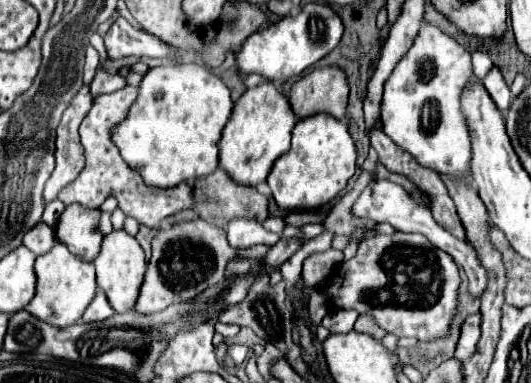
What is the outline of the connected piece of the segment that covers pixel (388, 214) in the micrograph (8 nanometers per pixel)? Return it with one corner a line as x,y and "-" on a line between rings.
372,180
370,186
366,188
366,192
362,192
362,196
354,202
352,214
354,214
356,218
368,218
368,220
372,220
372,222
376,222
376,224
378,224
378,222
388,222
388,224
396,226
396,228
402,230
402,232
420,232
420,234
424,234
436,248
440,248
440,250
444,250
446,254
450,254
450,256
454,258
454,262
456,262
460,268
464,268
464,272
466,272
466,276
468,276
468,292
470,292
474,298
480,298
480,296
482,296
482,290
486,288
486,282
488,282
488,280
486,280
484,268
482,268
480,262
476,260
474,250
472,250
466,242
454,238
448,230
444,230
444,228
432,218
432,214
428,212
428,208
418,206
418,204
404,192
404,188
400,188
400,186
396,186
396,184
388,182
388,180

